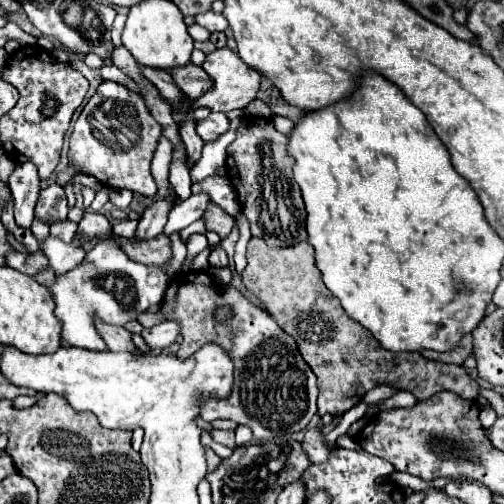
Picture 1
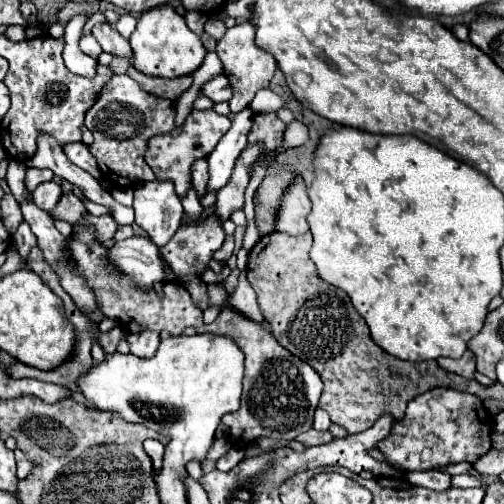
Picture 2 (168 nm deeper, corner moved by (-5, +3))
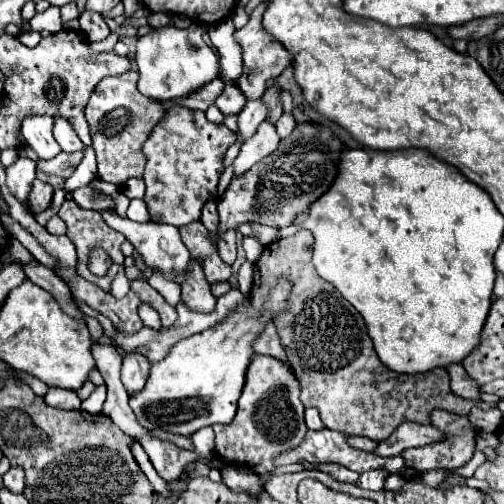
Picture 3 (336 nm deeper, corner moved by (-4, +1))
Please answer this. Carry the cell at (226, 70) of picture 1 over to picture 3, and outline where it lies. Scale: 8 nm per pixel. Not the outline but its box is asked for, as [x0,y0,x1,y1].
[235,3,291,101]

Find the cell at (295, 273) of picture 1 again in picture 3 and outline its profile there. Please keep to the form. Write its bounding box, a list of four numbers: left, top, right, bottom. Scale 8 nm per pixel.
[251,229,497,441]

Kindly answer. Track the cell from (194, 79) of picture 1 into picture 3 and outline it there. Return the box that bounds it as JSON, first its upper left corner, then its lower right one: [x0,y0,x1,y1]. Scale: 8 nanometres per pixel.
[215,83,245,115]

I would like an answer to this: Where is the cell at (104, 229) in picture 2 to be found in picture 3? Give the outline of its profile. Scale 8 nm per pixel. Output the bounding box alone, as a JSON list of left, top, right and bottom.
[59,199,125,291]

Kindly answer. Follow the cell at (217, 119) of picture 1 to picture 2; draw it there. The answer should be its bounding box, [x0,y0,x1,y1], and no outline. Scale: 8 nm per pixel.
[146,109,230,197]

